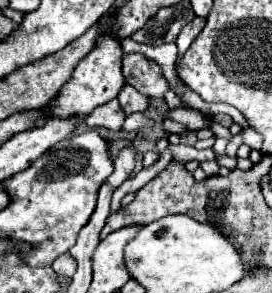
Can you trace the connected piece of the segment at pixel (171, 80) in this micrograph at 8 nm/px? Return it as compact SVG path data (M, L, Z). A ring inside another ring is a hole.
M124 38L122 48L124 48L124 52L140 52L146 58L154 60L156 64L160 64L170 88L176 92L176 96L180 96L178 86L182 82L178 82L178 76L176 76L176 70L174 70L174 64L176 64L176 58L178 58L178 46L174 42L160 44L160 46L146 46L146 44L138 44L138 42L130 40L130 38Z

